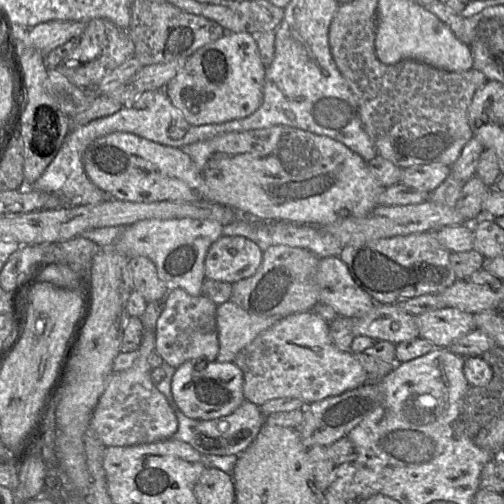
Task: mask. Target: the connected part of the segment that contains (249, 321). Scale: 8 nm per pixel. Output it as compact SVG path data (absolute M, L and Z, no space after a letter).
M231 300L216 310L218 332L218 362L233 362L236 354L262 331L285 316L262 316L250 313Z

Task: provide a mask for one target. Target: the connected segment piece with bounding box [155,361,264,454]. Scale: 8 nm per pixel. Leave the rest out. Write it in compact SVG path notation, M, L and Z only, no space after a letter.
M164 361L163 367L166 375L155 385L156 388L166 397L177 418L177 430L171 438L186 442L201 454L202 450L209 451L211 449L226 449L236 447L242 440L249 441L249 446L251 445L256 438L257 433L264 425L264 414L261 412L260 406L245 399L245 401L236 410L228 415L210 420L189 418L180 411L173 399L171 392L171 380L175 369L167 364L164 364Z

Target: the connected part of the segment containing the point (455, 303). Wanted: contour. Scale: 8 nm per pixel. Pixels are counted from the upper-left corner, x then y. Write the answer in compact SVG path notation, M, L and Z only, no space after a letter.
M457 279L439 295L446 307L472 314L485 310L498 310L500 304L500 295L497 291L468 280Z

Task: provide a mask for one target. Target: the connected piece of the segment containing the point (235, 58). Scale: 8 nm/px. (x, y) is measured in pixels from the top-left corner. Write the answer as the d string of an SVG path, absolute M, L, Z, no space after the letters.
M226 32L188 56L184 67L166 84L164 91L188 123L221 124L245 118L258 109L263 98L265 70L250 33Z

